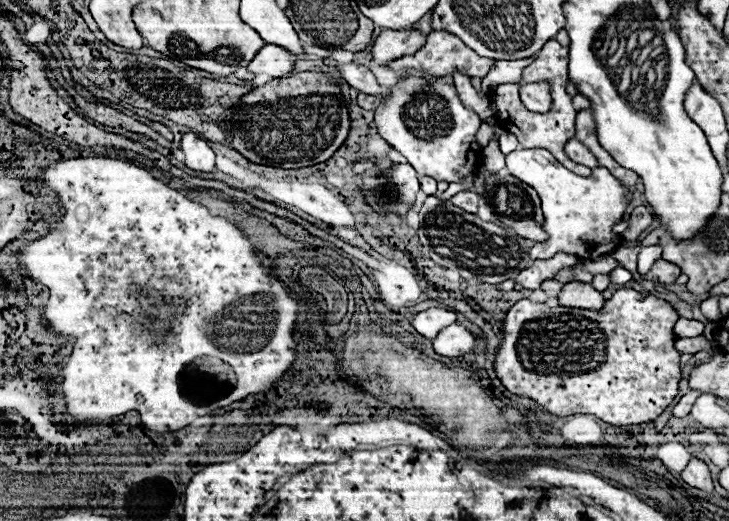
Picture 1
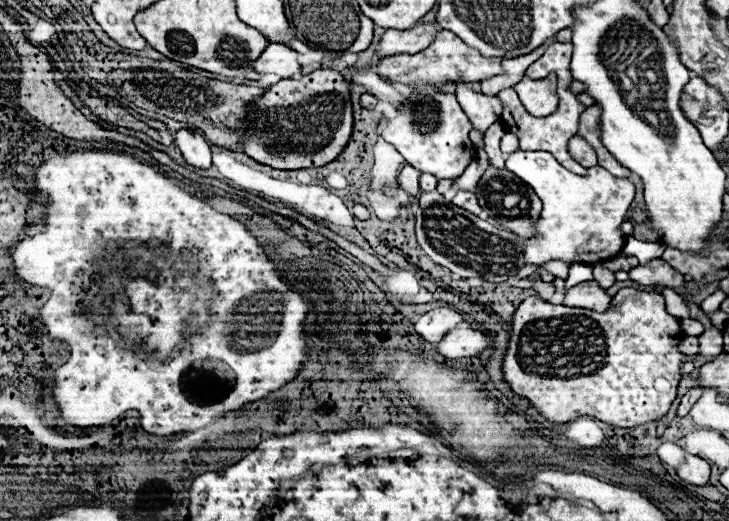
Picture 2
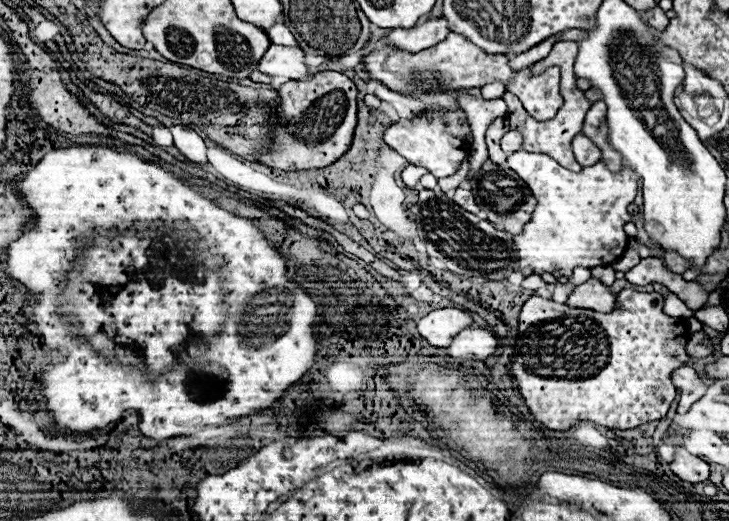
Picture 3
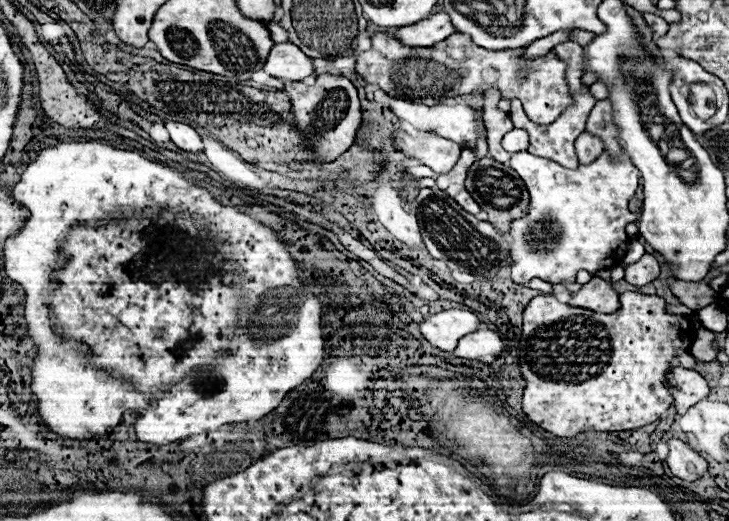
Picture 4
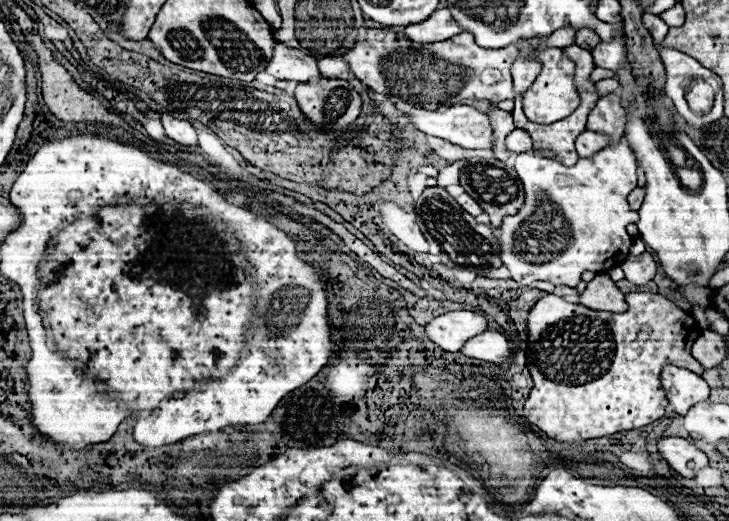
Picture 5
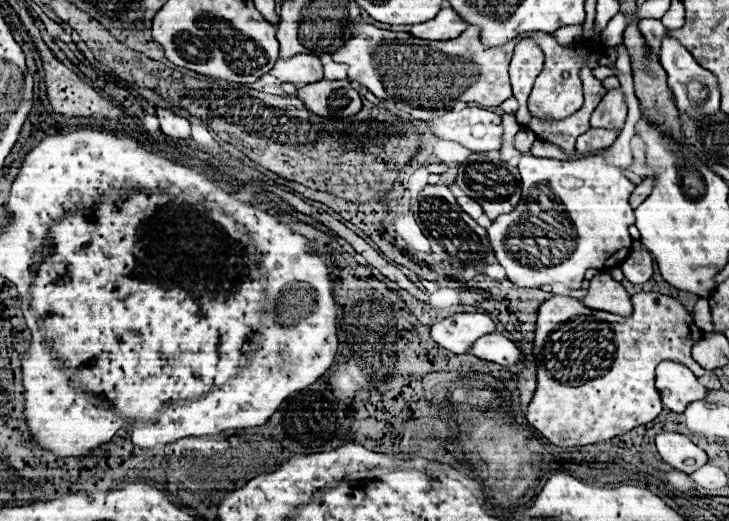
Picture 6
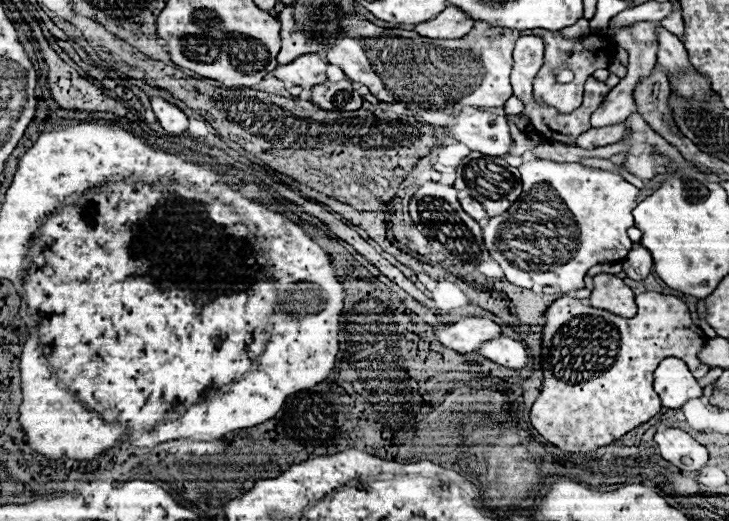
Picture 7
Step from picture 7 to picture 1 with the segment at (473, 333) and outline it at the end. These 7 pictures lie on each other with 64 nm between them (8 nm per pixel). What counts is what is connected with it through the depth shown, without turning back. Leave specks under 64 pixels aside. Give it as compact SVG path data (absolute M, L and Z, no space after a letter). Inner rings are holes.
M428 308L428 310L418 312L414 316L412 326L424 338L432 340L432 336L436 336L436 332L440 332L440 328L444 328L448 324L454 324L454 322L456 322L456 312L446 310L446 308Z

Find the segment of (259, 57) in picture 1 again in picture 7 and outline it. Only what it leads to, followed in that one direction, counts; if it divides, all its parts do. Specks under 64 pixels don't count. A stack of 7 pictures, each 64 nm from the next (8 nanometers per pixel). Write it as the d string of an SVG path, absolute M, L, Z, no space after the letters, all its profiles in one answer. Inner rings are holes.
M302 54L288 66L278 66L272 72L278 80L302 88L326 82L326 62L318 54Z

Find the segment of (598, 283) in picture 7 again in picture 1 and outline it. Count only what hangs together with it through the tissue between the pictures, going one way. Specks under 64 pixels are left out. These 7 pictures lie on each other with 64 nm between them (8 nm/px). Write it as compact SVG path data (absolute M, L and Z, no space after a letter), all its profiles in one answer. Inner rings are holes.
M568 282L562 286L558 294L560 306L568 308L586 308L600 310L604 306L604 298L598 290L594 290L588 282Z

